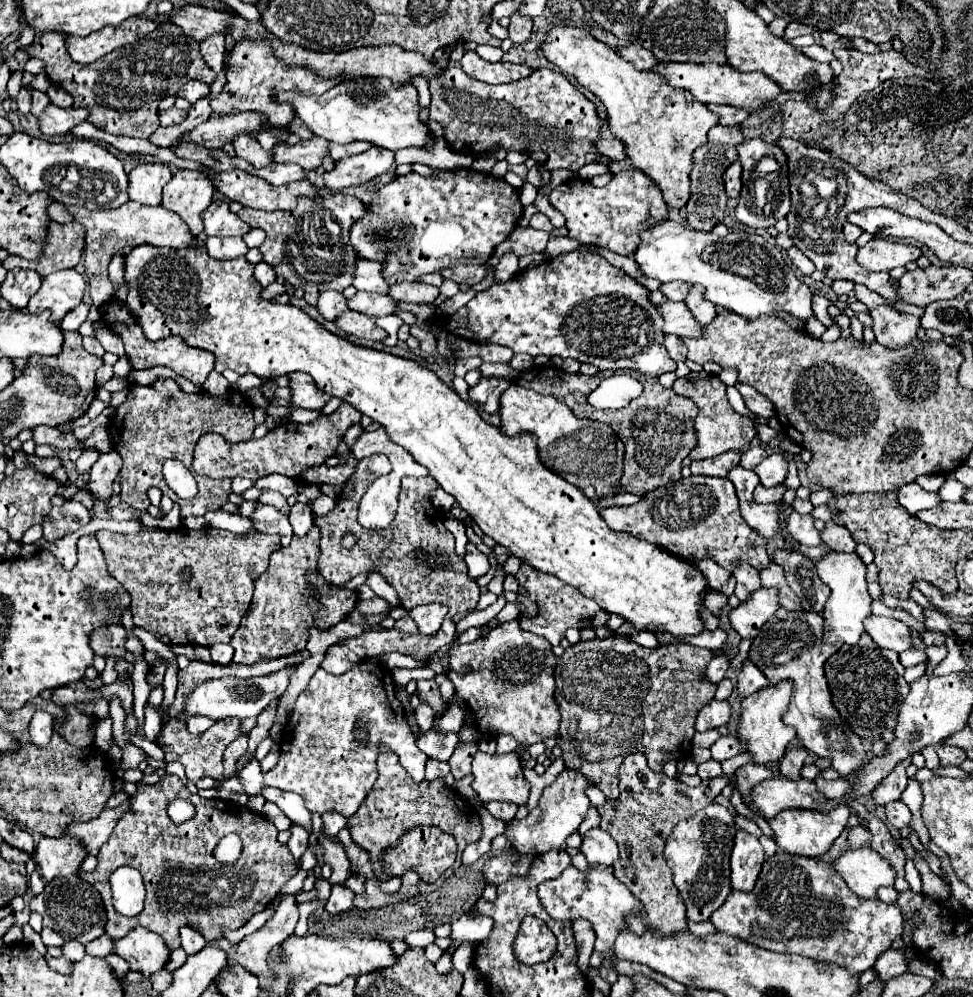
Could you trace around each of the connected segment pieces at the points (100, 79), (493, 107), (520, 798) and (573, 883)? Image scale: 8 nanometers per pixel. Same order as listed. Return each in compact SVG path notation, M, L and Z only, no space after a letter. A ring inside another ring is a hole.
M163 22L153 30L149 36L113 50L105 54L105 58L95 60L89 66L81 66L73 62L65 50L63 34L45 32L41 40L27 48L33 58L41 58L45 62L45 72L51 84L63 88L73 96L75 108L87 108L89 122L109 134L123 134L135 138L149 138L151 132L159 128L157 120L157 104L167 98L175 96L177 90L191 78L203 80L211 84L217 74L205 64L203 54L199 50L199 42L193 42L177 24ZM141 106L143 108L141 116ZM155 110L155 116L151 112Z
M449 62L443 74L429 82L429 90L429 120L437 120L443 126L445 142L455 152L473 156L497 148L521 152L521 146L527 146L527 152L541 150L547 154L543 168L549 172L557 168L577 172L591 162L609 164L609 158L599 154L595 146L601 136L597 106L561 72L543 68L513 84L493 86L469 78L459 62Z
M477 752L473 758L473 788L483 802L501 800L523 806L527 804L531 786L521 770L521 758L515 752L503 756Z
M569 866L559 878L547 880L539 886L541 904L549 912L551 918L557 920L577 920L587 918L593 924L597 934L595 950L601 952L605 958L613 958L613 942L621 930L627 928L627 916L641 916L641 902L621 884L611 868L605 866L591 866L589 872L581 872Z

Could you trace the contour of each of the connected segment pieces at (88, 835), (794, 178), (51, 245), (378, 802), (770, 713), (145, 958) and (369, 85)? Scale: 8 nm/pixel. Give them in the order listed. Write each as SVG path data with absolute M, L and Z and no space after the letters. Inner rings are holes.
M129 800L123 802L119 808L103 808L99 818L93 818L89 822L73 822L73 826L69 826L69 830L65 830L65 836L73 834L75 838L81 838L87 854L97 856L101 844L107 842L117 820L123 816L123 812L127 808L129 808Z
M779 138L777 146L785 150L785 156L789 158L789 182L791 182L791 212L787 214L789 220L789 236L793 238L795 246L801 248L801 252L813 260L817 270L821 270L831 280L851 280L855 284L863 284L869 290L889 298L891 302L897 300L895 288L889 286L889 272L869 272L863 270L855 262L857 246L849 244L843 238L843 226L847 222L847 214L869 208L869 206L885 206L891 210L897 210L899 214L905 214L909 218L917 218L923 222L931 222L935 218L933 212L923 208L917 200L891 190L879 180L869 180L857 170L853 170L847 162L835 158L827 150L805 146L803 142L797 142L793 138ZM805 182L811 182L817 188L817 204L801 204L801 190ZM821 204L827 204L827 208L819 208Z
M51 222L47 246L45 246L41 258L25 260L21 256L9 256L3 262L3 266L7 270L13 270L15 266L31 268L39 276L47 276L57 270L75 268L79 262L79 256L83 252L83 244L85 244L85 228L79 222L69 222L69 224Z
M385 748L379 750L377 766L379 766L379 778L377 778L373 790L369 792L369 796L365 798L365 802L359 806L357 814L353 814L349 818L349 824L347 824L353 842L357 842L359 846L363 846L371 854L371 862L375 866L375 874L381 880L389 880L391 876L385 874L379 868L379 856L381 856L381 852L389 844L397 842L397 838L401 836L401 832L405 832L409 826L415 826L415 824L435 824L443 832L453 834L455 840L457 840L456 861L444 873L444 879L449 878L461 866L461 852L465 850L465 846L473 844L473 842L477 842L481 838L479 816L475 814L475 810L465 800L459 800L453 790L445 788L443 780L433 780L433 782L425 780L421 784L415 784L409 778L409 774L405 772L405 768L399 764L397 754L393 754L391 750L385 750Z
M779 682L777 686L767 686L749 698L743 698L743 712L739 722L739 738L747 742L747 752L753 754L755 764L769 764L771 760L779 760L787 748L787 744L797 736L793 726L785 726L783 714L789 708L789 698L793 694L793 682Z
M137 926L125 938L115 940L115 954L125 958L131 970L139 970L143 976L151 976L167 966L171 950L165 948L161 936Z
M357 78L333 86L321 96L281 92L277 94L277 102L289 102L293 106L295 118L299 118L317 136L323 136L337 144L369 140L375 146L387 150L431 144L431 132L421 124L417 116L417 90L411 84L393 88L387 78Z

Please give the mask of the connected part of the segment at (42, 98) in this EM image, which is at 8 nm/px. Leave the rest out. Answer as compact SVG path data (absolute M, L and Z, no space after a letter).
M25 86L27 90L29 90L29 94L31 94L31 98L33 98L33 106L31 106L31 114L33 116L41 116L41 110L45 110L45 106L49 106L51 104L51 100L49 100L49 96L45 94L45 92L39 92L39 90L35 90L33 86Z

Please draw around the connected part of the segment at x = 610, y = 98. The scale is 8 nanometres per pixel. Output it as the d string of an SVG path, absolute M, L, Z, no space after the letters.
M551 28L543 44L543 54L563 74L575 76L581 86L591 90L605 104L611 132L625 142L631 164L653 178L663 190L667 206L685 206L691 196L691 156L695 148L705 144L709 128L717 124L717 114L703 102L697 102L689 90L675 90L669 86L661 74L637 70L583 28Z

